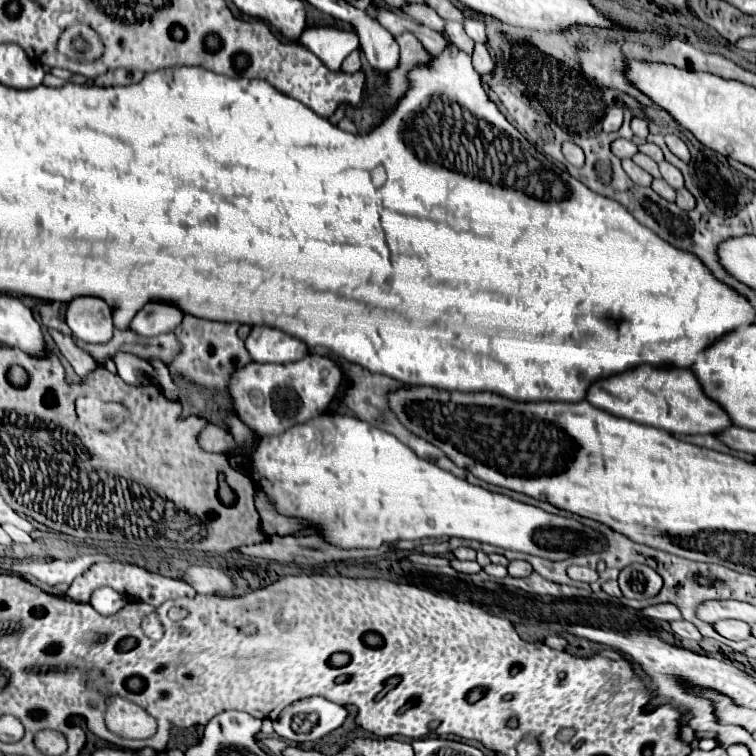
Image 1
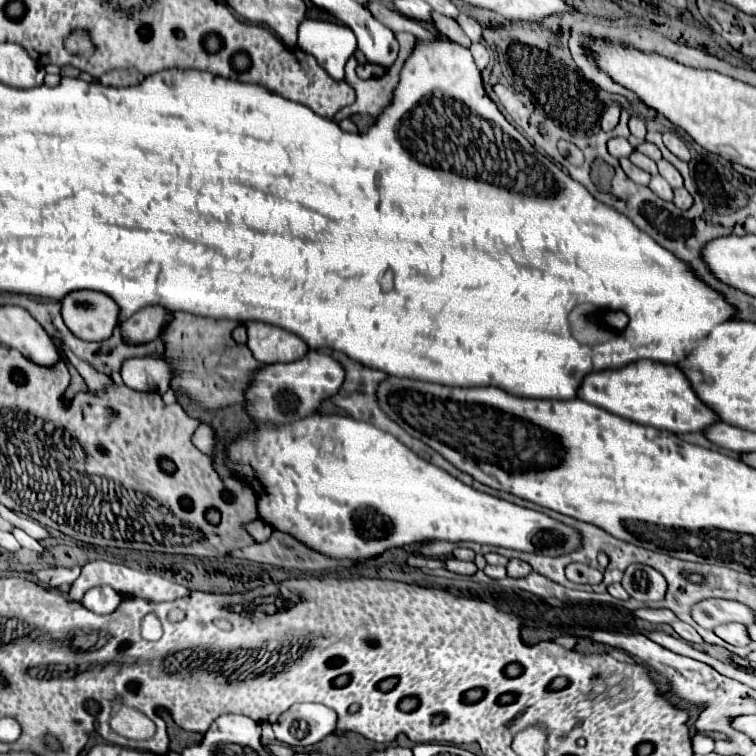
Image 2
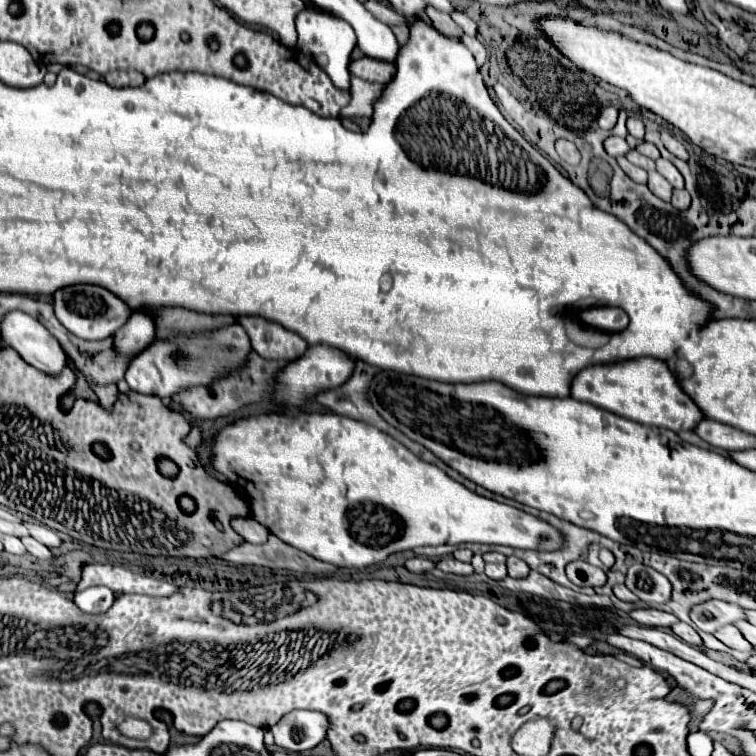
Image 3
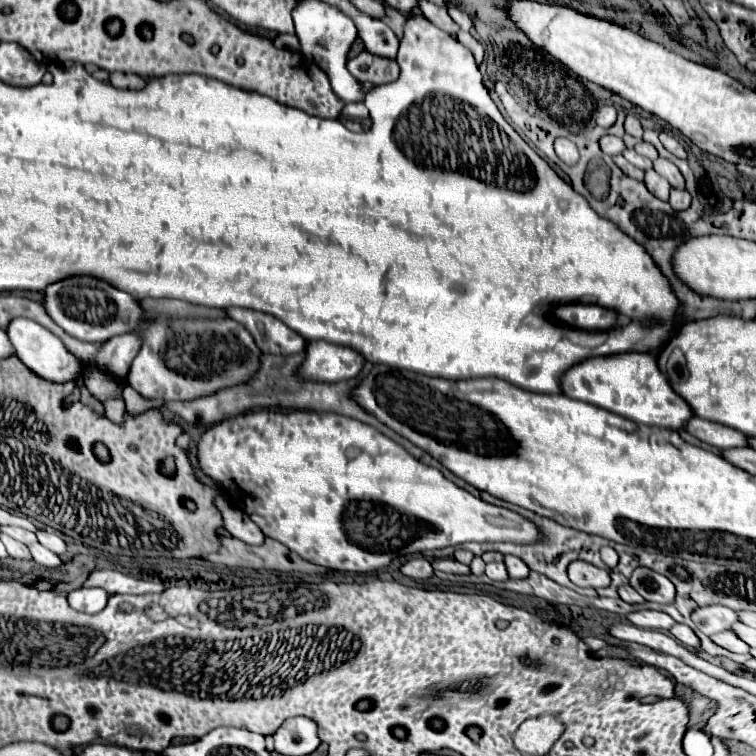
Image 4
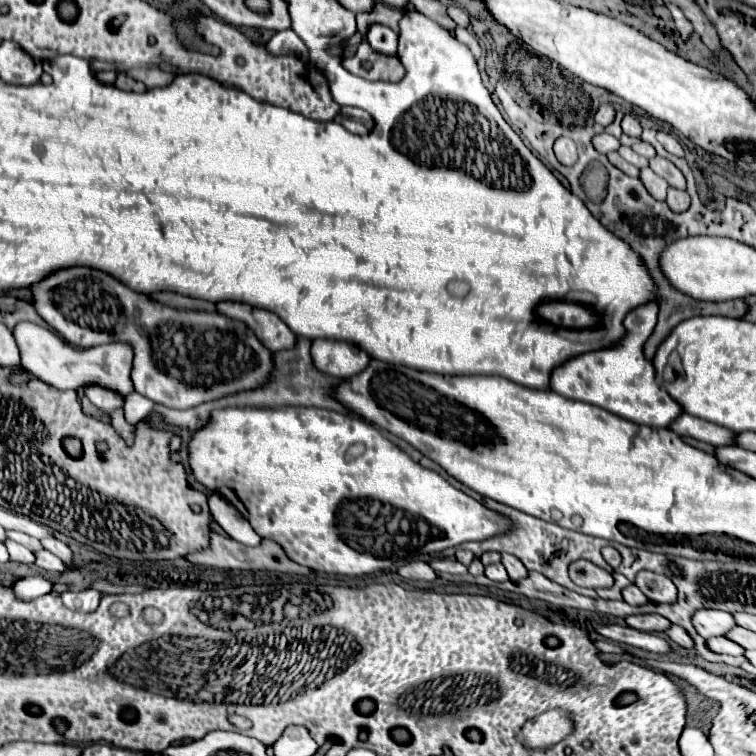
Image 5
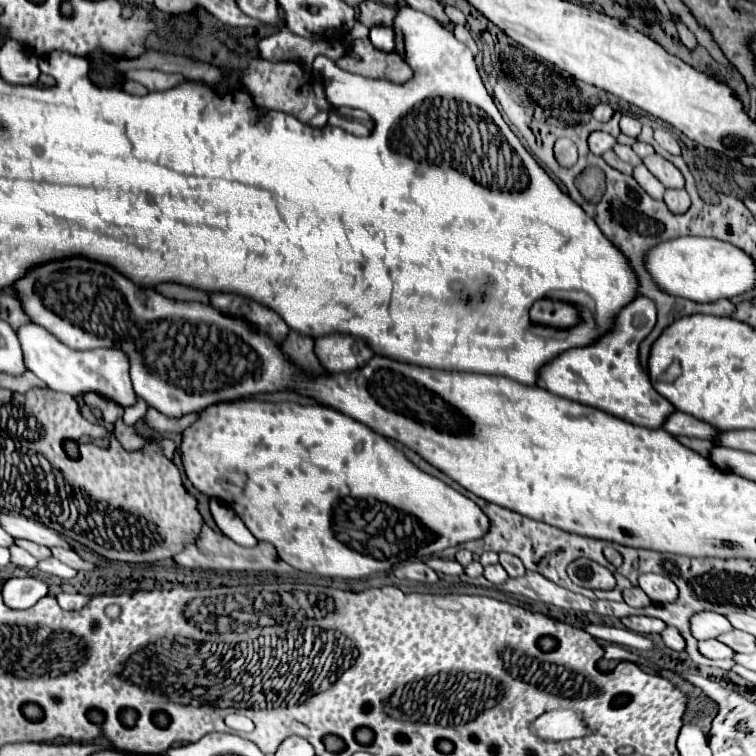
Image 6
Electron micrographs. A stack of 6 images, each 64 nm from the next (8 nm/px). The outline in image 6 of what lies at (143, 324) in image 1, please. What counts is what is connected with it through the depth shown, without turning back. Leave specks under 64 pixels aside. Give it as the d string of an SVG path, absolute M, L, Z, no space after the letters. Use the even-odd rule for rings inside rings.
M22 324L18 328L18 340L24 352L24 364L30 372L34 372L48 388L64 394L86 394L96 392L104 398L118 402L120 406L130 406L136 402L136 394L130 382L130 364L128 354L120 352L120 348L96 348L96 350L74 350L56 340L46 328L38 324Z

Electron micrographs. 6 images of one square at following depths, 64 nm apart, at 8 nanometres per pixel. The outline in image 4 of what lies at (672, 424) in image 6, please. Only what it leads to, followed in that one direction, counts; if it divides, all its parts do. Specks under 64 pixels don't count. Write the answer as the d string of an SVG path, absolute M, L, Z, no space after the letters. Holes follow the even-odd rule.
M694 416L694 420L690 420L684 428L686 432L690 432L692 436L696 436L702 442L708 442L720 450L728 450L728 448L742 448L748 446L748 436L744 436L742 432L718 424L718 422L710 422L704 418Z

